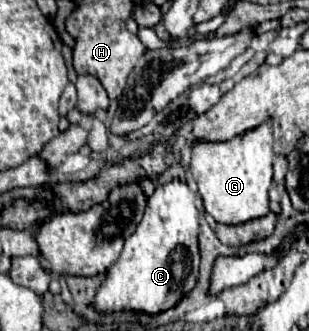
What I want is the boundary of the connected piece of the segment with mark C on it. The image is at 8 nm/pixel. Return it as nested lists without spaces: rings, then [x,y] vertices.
[[[171,180],[163,186],[157,186],[153,196],[147,200],[145,216],[137,230],[125,240],[119,260],[107,270],[105,282],[95,294],[95,308],[101,312],[115,312],[115,310],[137,310],[157,314],[175,306],[197,282],[199,272],[199,208],[195,192],[183,180]]]

